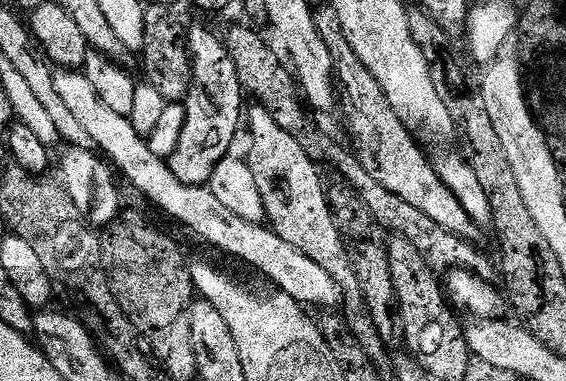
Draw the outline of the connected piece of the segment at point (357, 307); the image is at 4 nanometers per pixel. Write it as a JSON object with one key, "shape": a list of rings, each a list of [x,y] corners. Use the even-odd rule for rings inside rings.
{"shape":[[[252,107],[248,112],[248,128],[250,124],[250,150],[246,161],[252,170],[260,196],[264,199],[265,212],[270,227],[296,250],[308,256],[341,287],[344,309],[352,315],[345,317],[359,347],[365,350],[370,360],[376,364],[388,355],[388,349],[376,330],[375,322],[369,314],[361,314],[365,309],[359,283],[351,270],[347,248],[335,225],[331,214],[329,197],[325,185],[321,184],[319,167],[307,156],[304,144],[297,141],[292,134],[286,133],[276,124],[276,119],[265,108]],[[360,314],[362,316],[356,316]]]}

